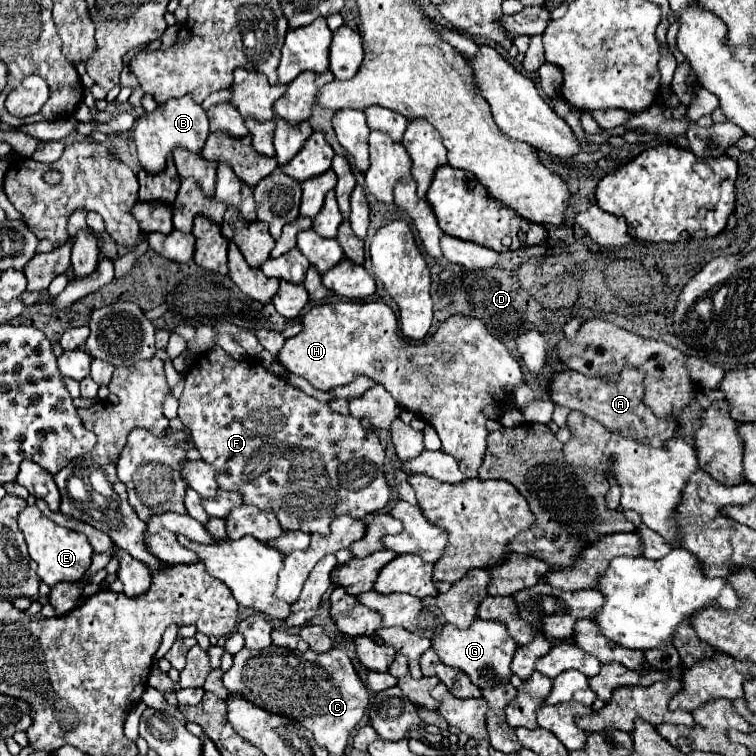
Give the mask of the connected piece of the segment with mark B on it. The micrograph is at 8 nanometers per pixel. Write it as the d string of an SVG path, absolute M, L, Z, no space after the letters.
M184 95L180 99L172 99L136 121L134 143L136 143L136 151L138 151L138 161L146 173L152 173L152 175L162 173L170 153L176 147L182 147L190 153L200 153L208 133L210 131L208 131L206 111L198 103L194 103L192 97Z

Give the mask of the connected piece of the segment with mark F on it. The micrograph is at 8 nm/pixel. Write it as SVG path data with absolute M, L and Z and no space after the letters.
M216 347L208 353L204 353L204 357L200 357L192 367L190 371L186 373L186 383L184 383L184 393L180 397L180 409L178 409L178 419L184 423L186 429L190 429L190 435L192 435L192 441L196 445L196 449L200 451L202 459L206 463L212 463L216 467L216 481L220 485L220 489L226 489L226 491L238 491L244 499L246 505L256 505L264 511L272 511L276 513L282 529L298 529L298 531L306 531L306 533L326 533L330 529L330 523L334 517L338 515L344 515L344 513L352 513L352 517L364 517L368 513L376 513L380 509L386 507L386 503L390 501L392 497L392 487L388 485L386 481L386 475L384 475L384 449L378 441L378 437L374 435L374 431L366 431L360 427L358 419L352 417L352 415L342 415L342 413L336 413L330 409L328 403L322 403L322 401L316 401L312 397L308 397L306 393L302 393L300 389L288 385L282 377L276 377L272 373L268 373L260 363L256 363L254 359L246 359L246 361L240 361L236 363L224 349Z

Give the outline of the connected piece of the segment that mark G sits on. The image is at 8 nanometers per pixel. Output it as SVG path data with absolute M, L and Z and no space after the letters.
M476 619L464 631L456 629L454 625L444 625L442 633L432 641L432 647L436 649L438 657L446 665L464 671L470 677L470 681L480 689L510 683L510 677L512 677L510 663L512 663L512 657L514 657L514 653L518 649L516 641L510 637L504 623L500 623L500 621L484 621L484 619Z

